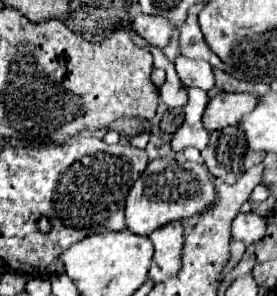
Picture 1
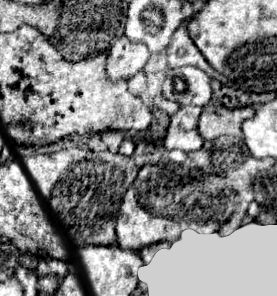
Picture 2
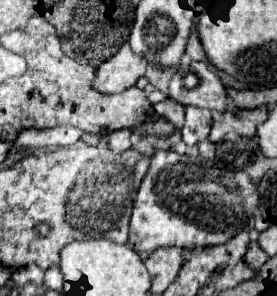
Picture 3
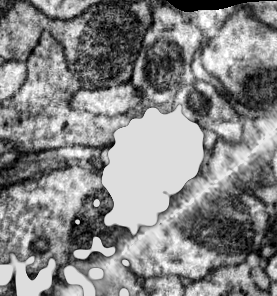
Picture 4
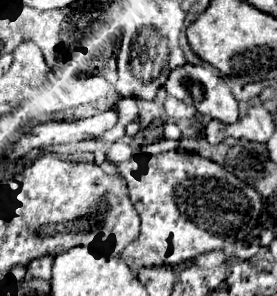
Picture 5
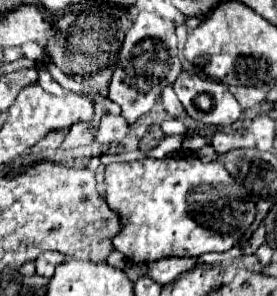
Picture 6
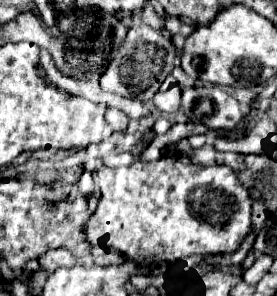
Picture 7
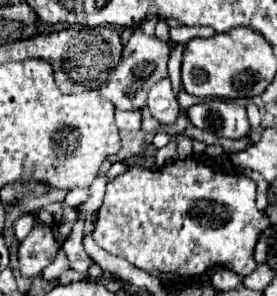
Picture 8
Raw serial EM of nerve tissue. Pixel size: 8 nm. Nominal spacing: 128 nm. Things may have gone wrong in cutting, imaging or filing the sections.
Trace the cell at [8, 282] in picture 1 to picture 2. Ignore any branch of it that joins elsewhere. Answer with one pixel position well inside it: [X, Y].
[28, 278]

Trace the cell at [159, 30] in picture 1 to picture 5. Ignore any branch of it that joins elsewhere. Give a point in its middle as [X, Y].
[71, 90]

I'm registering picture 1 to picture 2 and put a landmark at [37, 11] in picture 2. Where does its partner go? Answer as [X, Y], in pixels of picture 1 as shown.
[51, 3]

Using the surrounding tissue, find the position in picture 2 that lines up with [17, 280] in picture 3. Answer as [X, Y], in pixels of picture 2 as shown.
[40, 266]

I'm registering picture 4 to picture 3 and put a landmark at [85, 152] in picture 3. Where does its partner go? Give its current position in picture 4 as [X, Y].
[88, 166]

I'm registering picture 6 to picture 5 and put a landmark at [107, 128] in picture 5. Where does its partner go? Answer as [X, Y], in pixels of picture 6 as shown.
[109, 129]

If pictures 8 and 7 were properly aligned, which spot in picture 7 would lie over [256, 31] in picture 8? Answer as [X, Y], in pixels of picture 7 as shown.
[254, 23]

